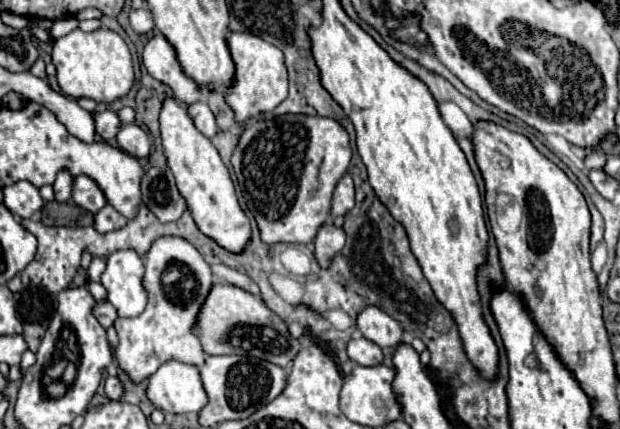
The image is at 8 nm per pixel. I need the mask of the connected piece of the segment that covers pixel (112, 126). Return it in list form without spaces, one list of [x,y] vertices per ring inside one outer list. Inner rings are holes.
[[[103,111],[103,113],[95,113],[93,117],[95,117],[95,131],[103,141],[111,141],[117,137],[117,131],[121,129],[121,121],[117,113]]]

